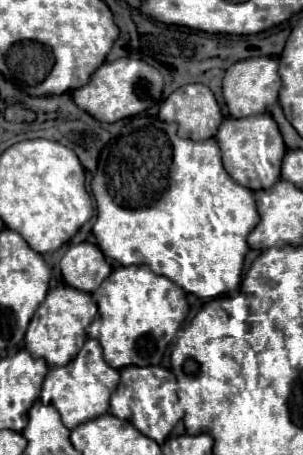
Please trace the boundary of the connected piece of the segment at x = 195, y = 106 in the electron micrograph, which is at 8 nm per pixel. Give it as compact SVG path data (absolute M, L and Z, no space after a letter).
M186 84L162 102L158 118L176 122L182 138L206 140L216 134L216 128L222 122L222 112L208 86Z

